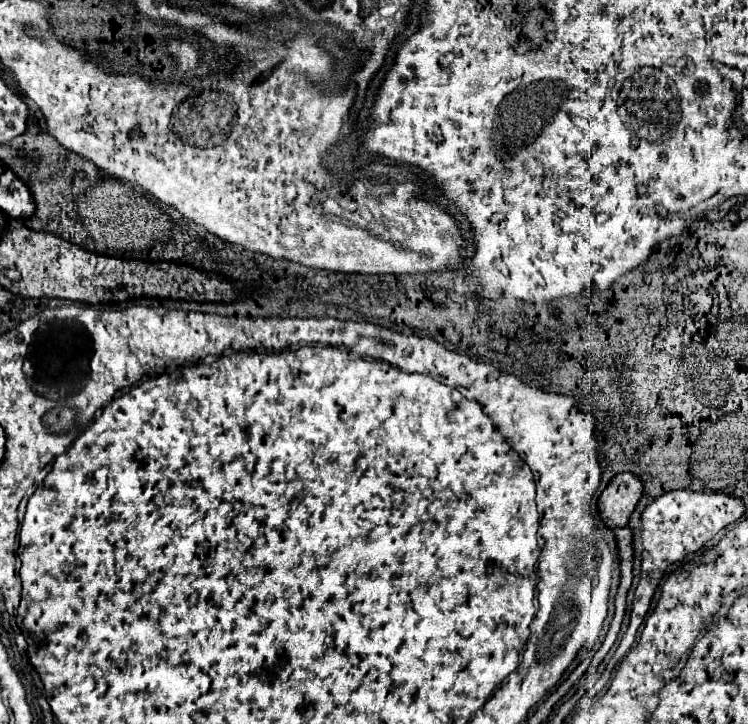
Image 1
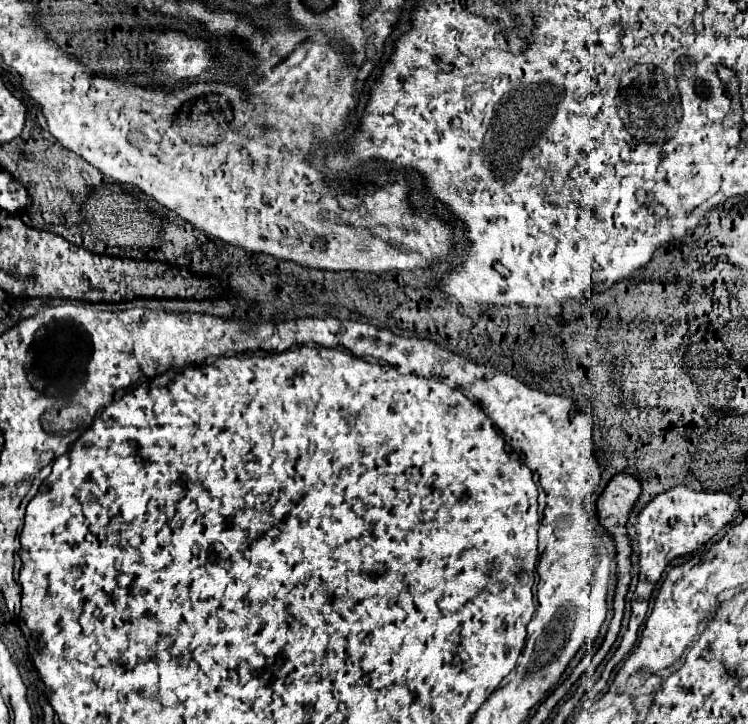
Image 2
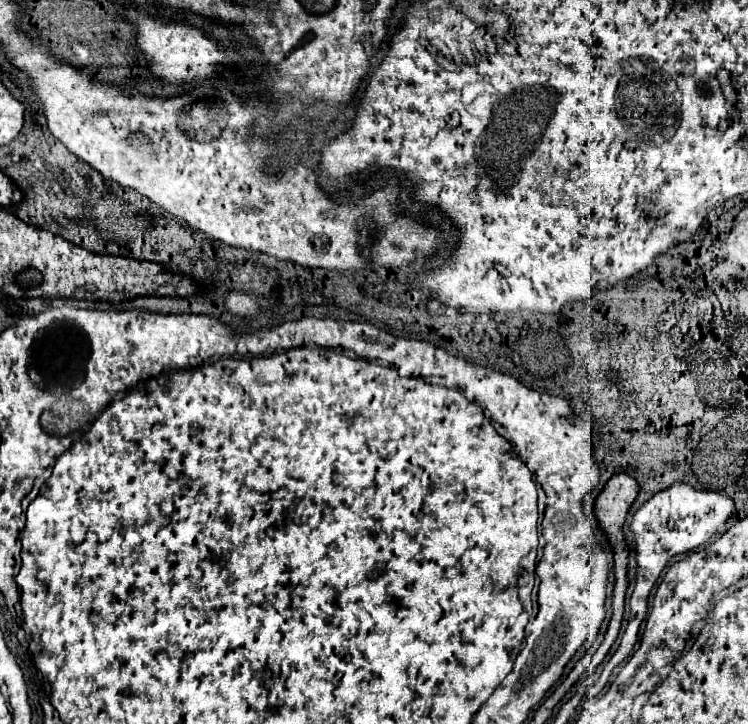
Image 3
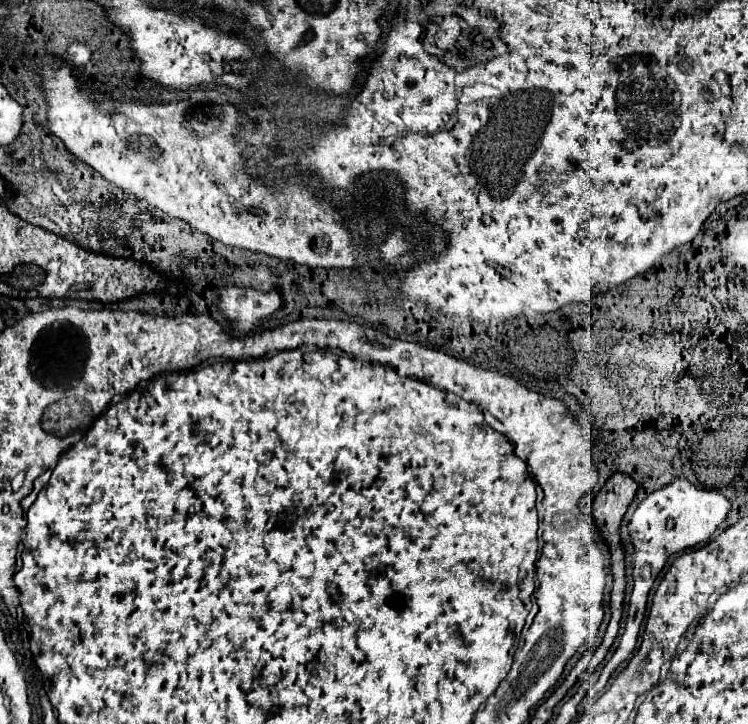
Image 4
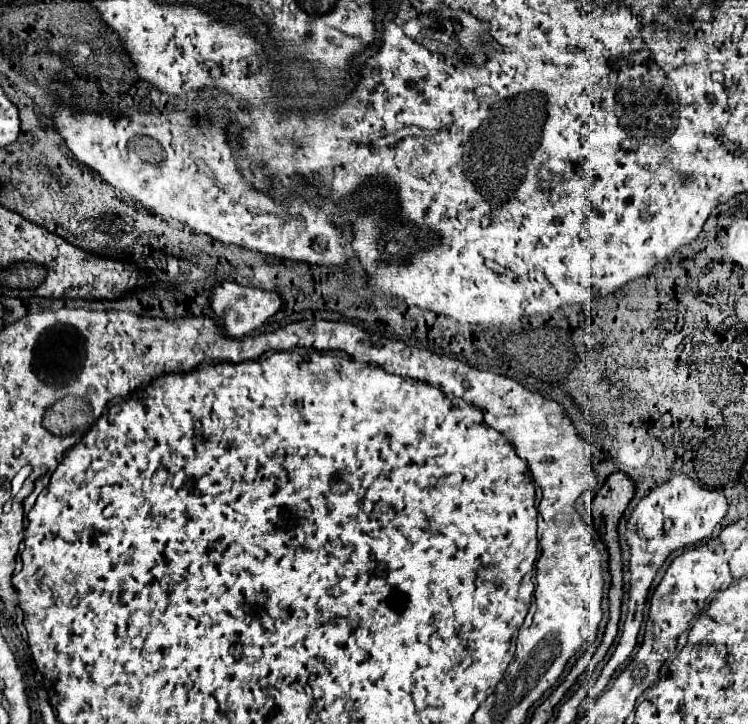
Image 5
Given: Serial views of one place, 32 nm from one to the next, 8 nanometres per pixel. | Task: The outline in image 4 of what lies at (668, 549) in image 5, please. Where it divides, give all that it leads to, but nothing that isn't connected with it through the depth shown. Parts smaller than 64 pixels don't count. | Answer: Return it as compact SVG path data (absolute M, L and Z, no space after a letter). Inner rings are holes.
M678 478L672 484L652 492L636 508L632 522L628 524L632 544L634 544L634 570L632 570L634 590L630 596L630 610L628 610L626 628L624 628L624 634L620 638L618 650L612 654L612 658L605 664L597 682L587 692L588 697L596 698L599 696L604 691L613 672L624 660L628 660L628 656L635 650L640 624L642 624L644 614L646 614L650 588L652 588L654 580L658 578L660 570L664 568L666 560L676 552L682 552L686 548L694 548L694 546L708 542L712 538L712 534L716 532L716 528L720 528L724 524L726 514L730 512L730 506L732 506L730 500L724 494L720 494L718 490L696 488L686 478Z

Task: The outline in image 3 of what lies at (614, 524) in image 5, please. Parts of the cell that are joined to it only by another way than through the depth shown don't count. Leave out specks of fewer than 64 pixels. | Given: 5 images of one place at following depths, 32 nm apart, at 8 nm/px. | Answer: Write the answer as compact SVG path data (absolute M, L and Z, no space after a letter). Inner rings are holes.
M620 472L620 474L614 474L614 476L608 480L608 484L604 486L604 490L600 492L600 496L596 498L596 504L594 504L594 512L596 512L598 524L600 524L600 528L604 530L604 534L608 536L608 540L610 540L610 544L612 544L612 550L614 550L614 574L616 574L616 584L614 584L614 598L612 598L612 600L624 600L626 588L628 588L628 552L630 552L630 550L628 550L628 544L626 544L622 526L624 526L626 514L628 514L632 502L636 500L638 492L640 492L638 482L636 482L632 476Z

